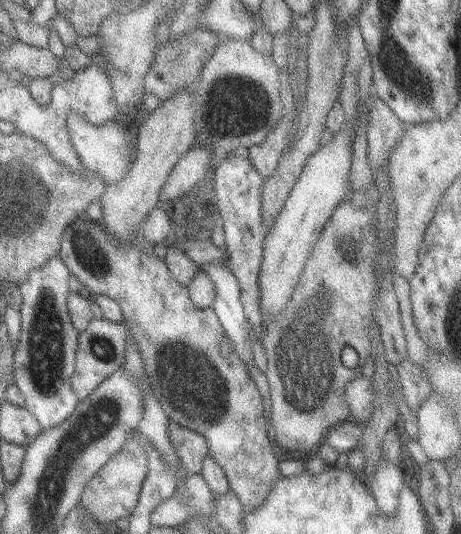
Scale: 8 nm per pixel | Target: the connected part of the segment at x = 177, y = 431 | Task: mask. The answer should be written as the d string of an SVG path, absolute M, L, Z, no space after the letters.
M168 421L167 432L169 444L179 459L181 469L187 475L199 474L203 458L207 454L205 439L200 434L171 421Z

